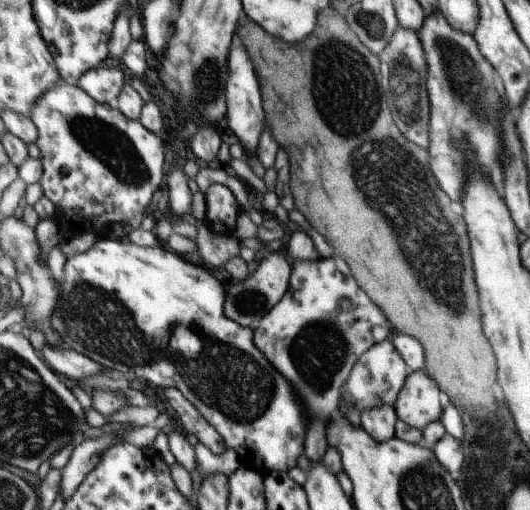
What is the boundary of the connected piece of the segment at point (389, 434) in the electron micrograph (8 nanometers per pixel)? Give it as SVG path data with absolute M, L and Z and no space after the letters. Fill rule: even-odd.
M381 404L361 410L359 426L376 442L384 442L395 436L397 416L391 404Z

